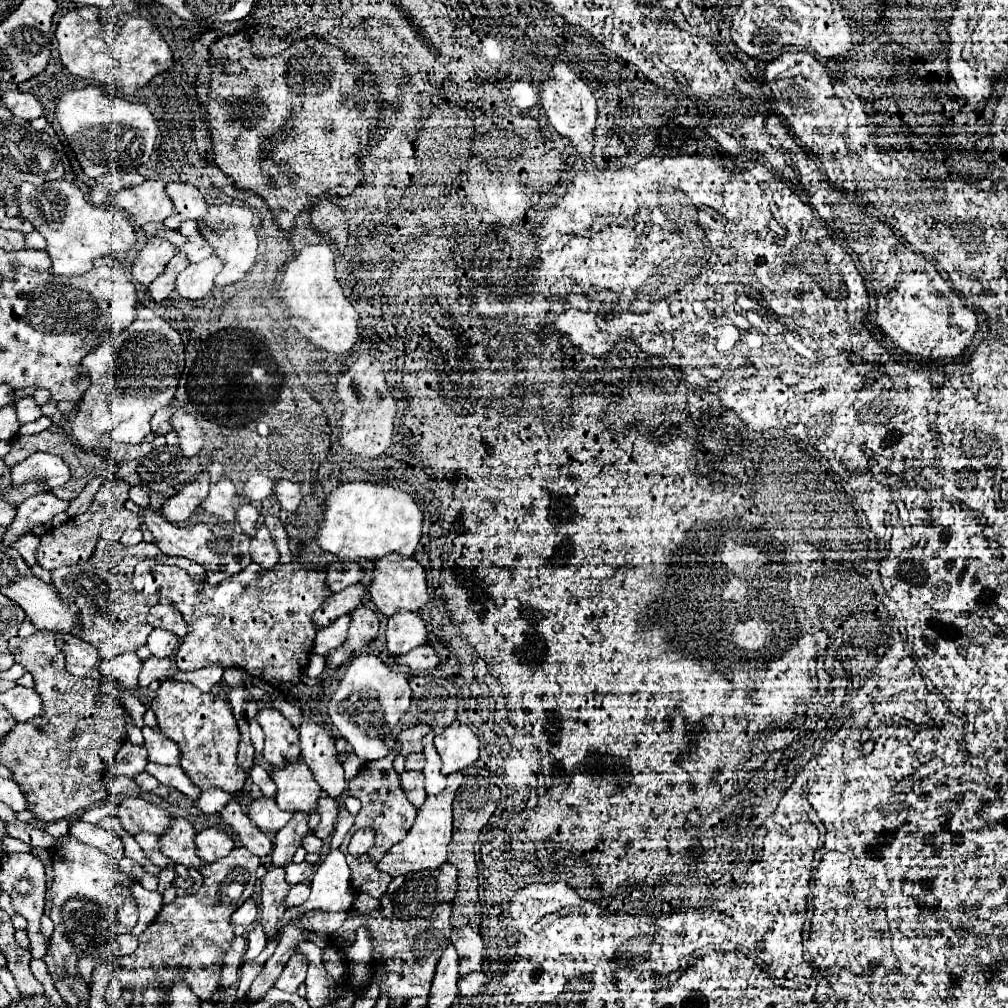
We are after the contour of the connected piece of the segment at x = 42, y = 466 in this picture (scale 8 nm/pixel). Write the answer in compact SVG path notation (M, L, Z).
M32 453L12 467L12 483L24 483L24 479L48 479L52 487L58 487L70 479L70 471L68 465L52 453Z

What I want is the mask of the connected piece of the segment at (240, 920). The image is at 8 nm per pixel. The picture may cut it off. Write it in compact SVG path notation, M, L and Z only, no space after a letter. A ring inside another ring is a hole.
M252 899L244 901L242 907L232 915L232 923L234 925L252 925L258 921L258 907Z

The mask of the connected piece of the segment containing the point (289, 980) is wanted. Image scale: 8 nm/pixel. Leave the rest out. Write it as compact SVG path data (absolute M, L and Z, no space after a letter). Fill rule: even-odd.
M294 953L282 971L282 979L278 979L278 989L292 993L298 989L300 983L304 983L304 979L306 979L306 955Z

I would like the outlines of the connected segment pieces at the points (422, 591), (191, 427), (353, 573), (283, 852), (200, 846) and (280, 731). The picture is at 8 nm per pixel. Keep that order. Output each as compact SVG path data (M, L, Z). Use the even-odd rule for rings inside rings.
M386 555L384 559L376 561L374 573L372 573L372 585L368 591L376 609L384 613L386 617L398 613L398 609L420 611L430 599L426 577L424 577L424 567L412 557L402 557L402 555Z
M180 409L180 411L176 411L172 415L170 421L172 421L174 431L180 437L180 449L182 449L182 453L186 457L192 457L192 455L200 453L200 449L204 445L204 433L202 433L196 417L190 415L190 413L186 413L184 409Z
M336 561L336 563L328 565L326 583L336 593L340 589L346 589L348 585L354 585L354 583L362 581L364 573L366 571L356 561Z
M296 813L290 819L290 823L276 833L274 849L272 849L272 855L270 855L272 865L286 867L292 861L292 855L296 853L296 849L300 847L300 839L306 833L308 833L308 817Z
M208 827L208 829L202 829L202 831L196 835L198 855L200 855L202 859L206 859L208 863L226 857L234 847L236 847L234 837L232 837L230 833L226 833L224 829Z
M264 707L258 711L256 721L266 735L266 747L262 753L270 767L284 767L288 763L300 761L298 731L286 717L282 717L280 711Z

